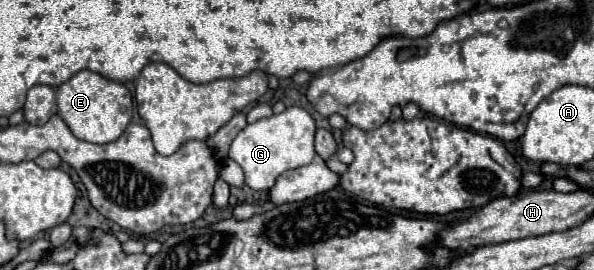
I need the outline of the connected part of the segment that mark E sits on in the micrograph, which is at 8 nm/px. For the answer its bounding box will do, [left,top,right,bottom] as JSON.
[57,71,133,143]

